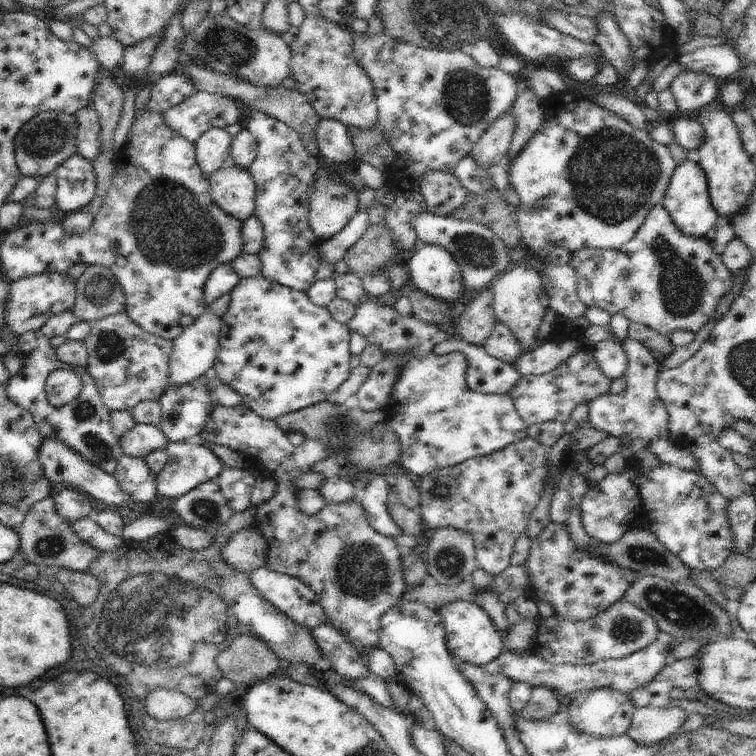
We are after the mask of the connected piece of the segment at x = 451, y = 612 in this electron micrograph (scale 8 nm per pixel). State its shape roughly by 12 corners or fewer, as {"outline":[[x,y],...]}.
{"outline":[[455,600],[436,607],[448,652],[477,667],[505,650],[488,613]]}

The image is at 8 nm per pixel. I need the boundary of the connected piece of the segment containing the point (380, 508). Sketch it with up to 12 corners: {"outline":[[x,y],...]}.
{"outline":[[378,474],[360,493],[372,528],[402,536],[386,504],[384,477]]}

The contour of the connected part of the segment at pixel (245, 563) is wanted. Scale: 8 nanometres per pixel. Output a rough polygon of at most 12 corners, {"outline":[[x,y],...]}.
{"outline":[[255,523],[222,548],[232,568],[249,575],[265,564],[266,537]]}

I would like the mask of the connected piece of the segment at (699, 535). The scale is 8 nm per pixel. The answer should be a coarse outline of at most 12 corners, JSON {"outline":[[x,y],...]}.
{"outline":[[660,462],[590,485],[588,536],[648,529],[691,569],[718,570],[734,539],[723,494]]}

